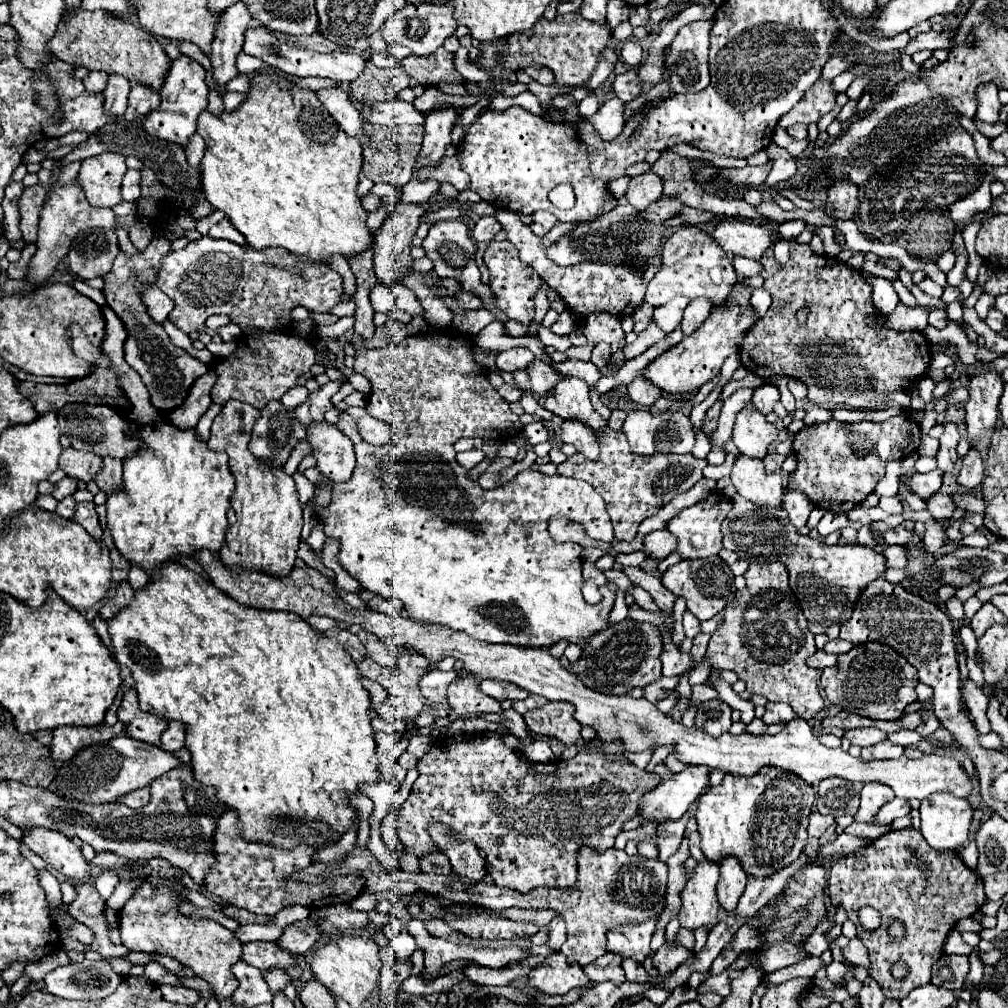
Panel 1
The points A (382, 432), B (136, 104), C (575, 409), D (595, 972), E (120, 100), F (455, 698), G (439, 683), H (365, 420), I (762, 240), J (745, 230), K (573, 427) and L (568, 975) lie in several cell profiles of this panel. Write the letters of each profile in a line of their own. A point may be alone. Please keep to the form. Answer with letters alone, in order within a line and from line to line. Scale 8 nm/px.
A H
B
C
D
E
F
G
I J
K
L

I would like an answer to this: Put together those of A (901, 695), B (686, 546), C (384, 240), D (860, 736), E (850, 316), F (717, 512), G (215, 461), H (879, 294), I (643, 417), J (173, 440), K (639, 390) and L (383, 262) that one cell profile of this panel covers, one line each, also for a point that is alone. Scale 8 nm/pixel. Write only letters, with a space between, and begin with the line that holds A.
A
B F
C L
D
E
G J
H
I
K

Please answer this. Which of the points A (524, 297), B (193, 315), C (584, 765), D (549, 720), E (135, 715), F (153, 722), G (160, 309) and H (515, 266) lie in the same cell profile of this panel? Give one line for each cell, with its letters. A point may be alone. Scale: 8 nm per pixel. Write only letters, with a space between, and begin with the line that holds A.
A H
B
C
D
E F
G

